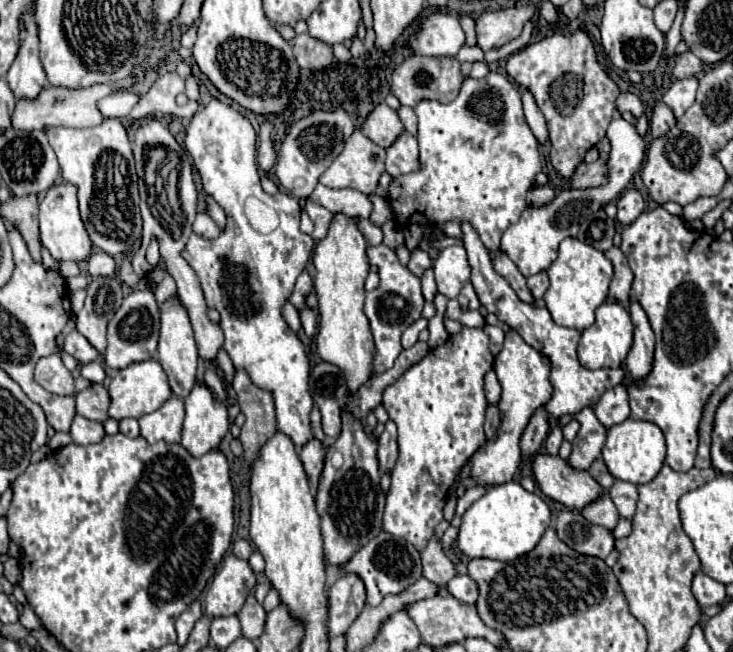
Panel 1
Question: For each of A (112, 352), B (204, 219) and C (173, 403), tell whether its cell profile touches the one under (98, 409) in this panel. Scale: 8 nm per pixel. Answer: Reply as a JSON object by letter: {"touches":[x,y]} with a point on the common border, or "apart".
{"A":"apart","B":"apart","C":"apart"}

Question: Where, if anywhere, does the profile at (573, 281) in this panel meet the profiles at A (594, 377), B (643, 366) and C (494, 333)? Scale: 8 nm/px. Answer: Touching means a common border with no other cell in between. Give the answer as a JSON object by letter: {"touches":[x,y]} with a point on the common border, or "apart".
{"A":{"touches":[560,324]},"B":"apart","C":"apart"}

